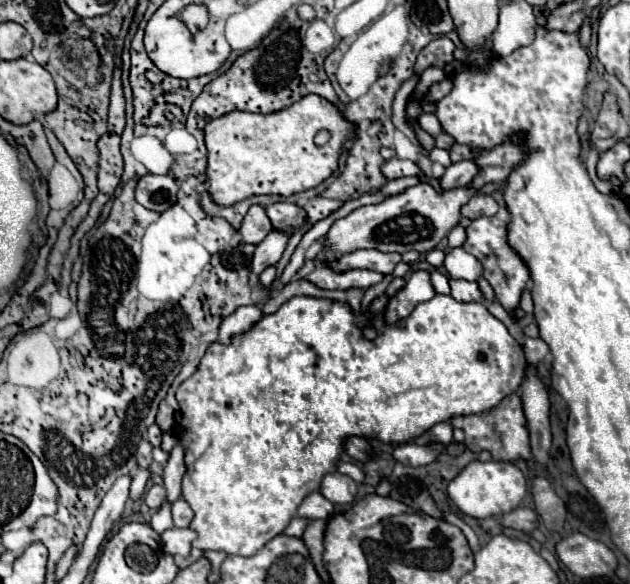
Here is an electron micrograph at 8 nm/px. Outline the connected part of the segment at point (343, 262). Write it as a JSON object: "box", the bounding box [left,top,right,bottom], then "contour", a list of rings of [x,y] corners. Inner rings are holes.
{"box":[331,250,401,274],"contour":[[[355,250],[349,254],[339,256],[335,262],[331,262],[331,268],[343,272],[351,268],[369,268],[381,274],[393,274],[395,264],[401,260],[399,254],[395,252],[375,252],[375,250]]]}

